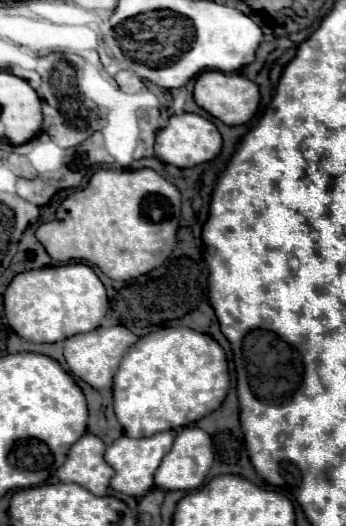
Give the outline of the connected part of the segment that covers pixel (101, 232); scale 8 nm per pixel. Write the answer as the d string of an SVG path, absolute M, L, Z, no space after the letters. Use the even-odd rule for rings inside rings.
M99 169L85 189L71 193L59 205L53 221L39 225L37 239L49 257L59 263L83 259L97 265L109 279L129 281L157 269L171 255L179 211L179 189L153 169Z

